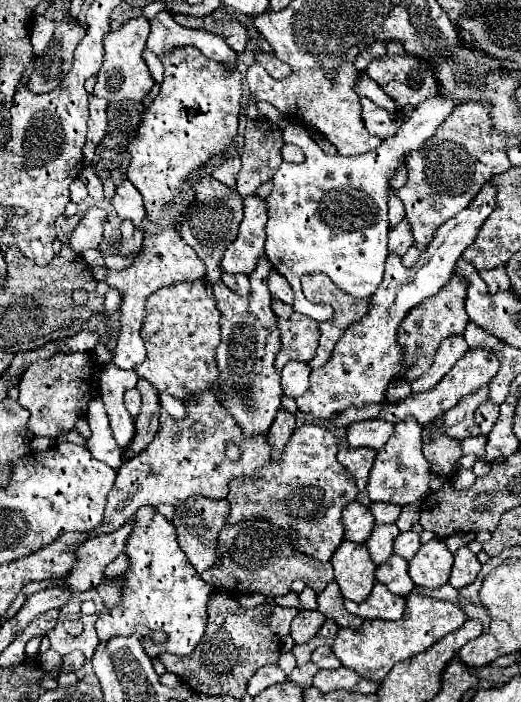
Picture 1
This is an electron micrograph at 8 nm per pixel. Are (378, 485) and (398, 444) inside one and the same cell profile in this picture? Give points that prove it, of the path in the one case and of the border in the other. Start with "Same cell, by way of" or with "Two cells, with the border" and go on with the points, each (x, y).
Same cell, by way of (377, 481), (387, 469)

